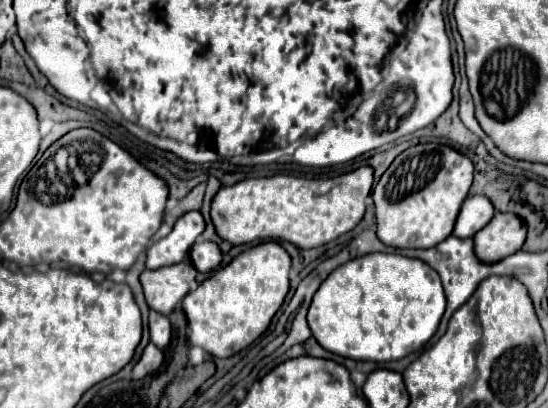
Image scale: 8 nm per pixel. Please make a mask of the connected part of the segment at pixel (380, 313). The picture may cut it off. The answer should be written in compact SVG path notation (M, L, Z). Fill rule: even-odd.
M374 252L342 264L322 282L308 308L308 326L316 342L332 354L352 360L390 362L400 360L424 346L436 334L444 308L446 298L442 292L442 282L438 280L438 272L434 272L434 268L416 258Z

